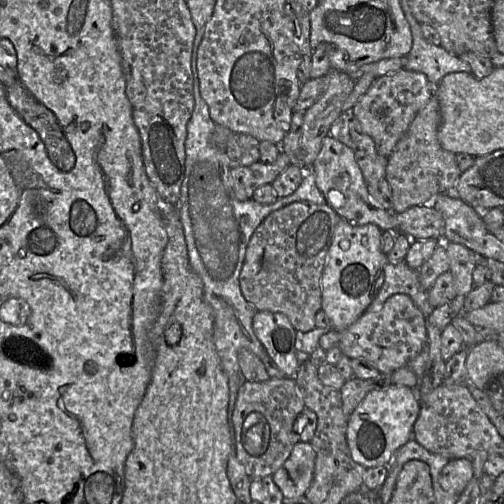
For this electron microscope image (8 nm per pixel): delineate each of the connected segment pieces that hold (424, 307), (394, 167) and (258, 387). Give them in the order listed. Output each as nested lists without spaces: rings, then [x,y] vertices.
[[[404,260],[396,265],[388,262],[384,272],[384,282],[366,311],[378,310],[389,297],[395,294],[406,294],[426,319],[432,314],[434,308],[428,301],[428,292],[420,285],[419,270],[410,268]]]
[[[433,96],[417,114],[404,136],[388,158],[386,179],[392,192],[392,212],[430,204],[442,193],[454,193],[463,172],[457,166],[456,154],[442,148],[438,141],[441,113],[438,99]]]
[[[292,378],[246,381],[238,391],[232,414],[236,455],[251,479],[272,476],[288,459],[299,442],[295,421],[305,408],[298,386]]]

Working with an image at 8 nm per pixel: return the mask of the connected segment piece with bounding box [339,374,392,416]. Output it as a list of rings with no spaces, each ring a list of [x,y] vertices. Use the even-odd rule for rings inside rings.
[[[381,374],[374,379],[354,377],[347,380],[339,390],[344,414],[350,416],[369,392],[386,387],[391,383],[390,374]]]

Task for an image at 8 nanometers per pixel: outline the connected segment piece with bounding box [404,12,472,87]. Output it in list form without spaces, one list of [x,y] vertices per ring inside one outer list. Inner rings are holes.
[[[412,12],[405,17],[413,40],[412,49],[404,67],[406,70],[425,74],[434,87],[448,74],[472,72],[469,64],[458,56],[450,54],[442,46],[435,46],[428,42],[422,34],[421,24],[413,17]]]

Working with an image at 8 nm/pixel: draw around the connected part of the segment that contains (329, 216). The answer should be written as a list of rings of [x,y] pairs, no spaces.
[[[297,201],[270,213],[254,231],[246,249],[239,282],[242,294],[257,311],[284,314],[295,330],[316,328],[315,318],[322,309],[321,279],[340,215],[329,205]]]

